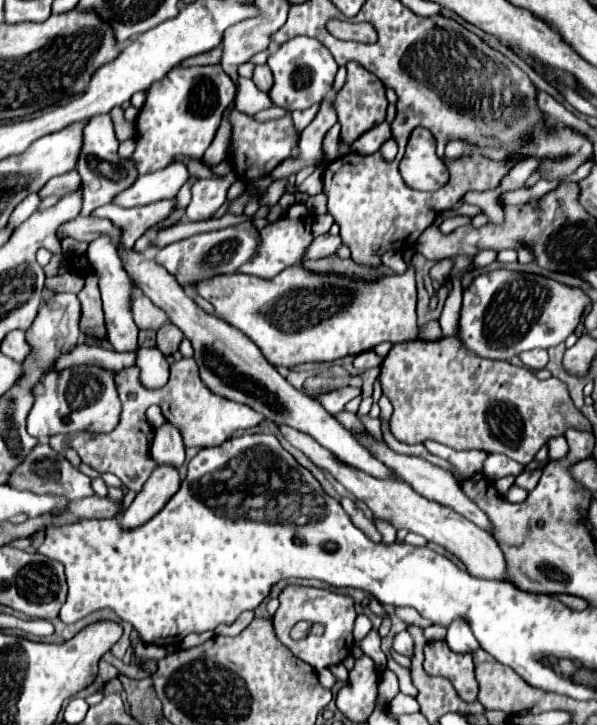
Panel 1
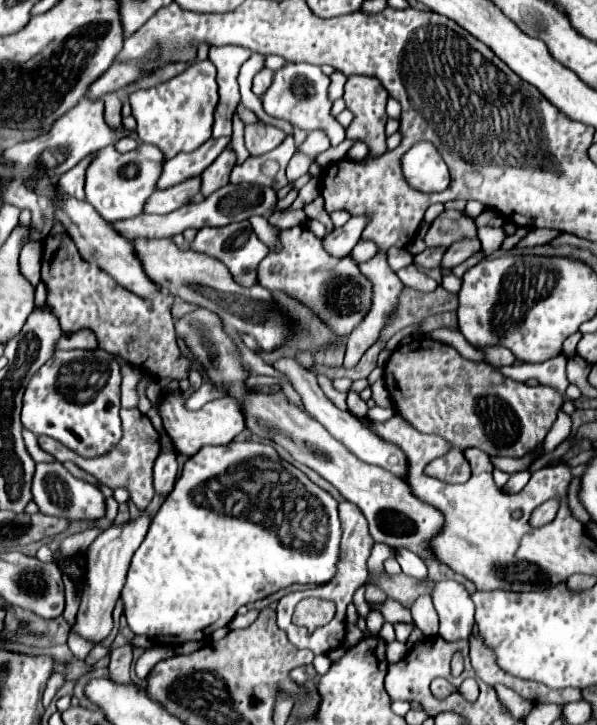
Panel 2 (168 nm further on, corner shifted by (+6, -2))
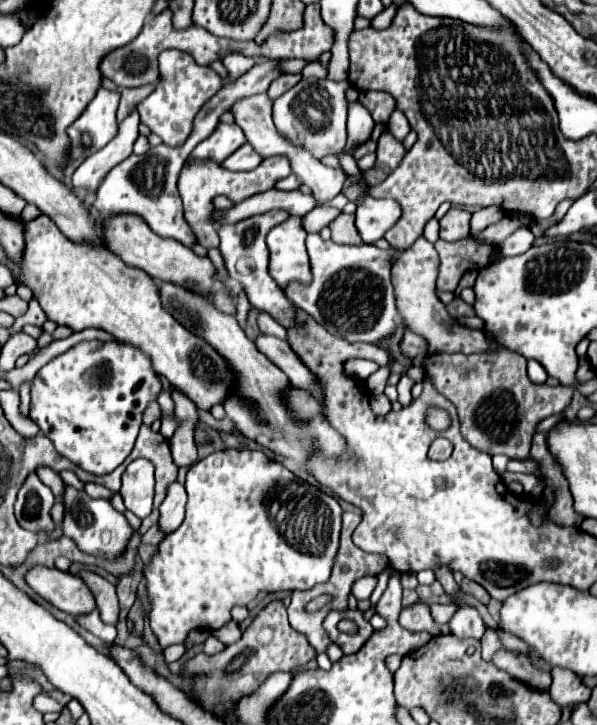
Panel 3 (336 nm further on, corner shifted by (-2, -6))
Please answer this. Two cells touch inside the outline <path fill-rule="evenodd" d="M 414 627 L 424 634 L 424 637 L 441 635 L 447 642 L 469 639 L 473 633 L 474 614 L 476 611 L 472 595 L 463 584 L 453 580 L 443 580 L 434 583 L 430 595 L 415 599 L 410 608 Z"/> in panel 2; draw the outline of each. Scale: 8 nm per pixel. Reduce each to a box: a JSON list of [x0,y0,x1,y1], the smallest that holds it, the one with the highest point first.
[[431,580,476,642],[410,594,438,637]]

